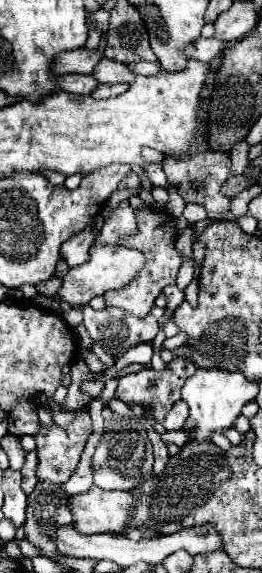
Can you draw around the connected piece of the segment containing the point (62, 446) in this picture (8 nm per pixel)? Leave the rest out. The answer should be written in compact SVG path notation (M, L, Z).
M79 410L75 414L75 420L61 428L57 424L51 424L51 426L41 426L37 432L35 432L35 442L37 442L37 458L39 458L39 464L37 464L37 480L39 482L51 482L51 484L63 484L71 478L71 474L75 472L77 464L79 464L79 458L81 458L81 452L87 444L87 438L93 434L93 426L91 426L91 418L89 418L89 410Z

